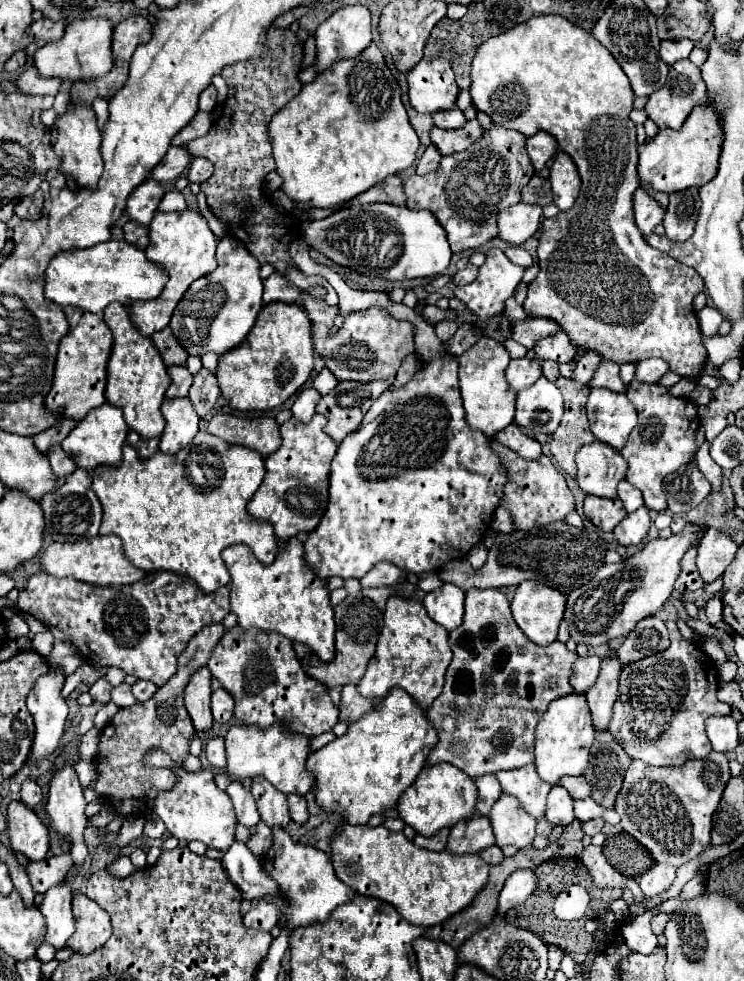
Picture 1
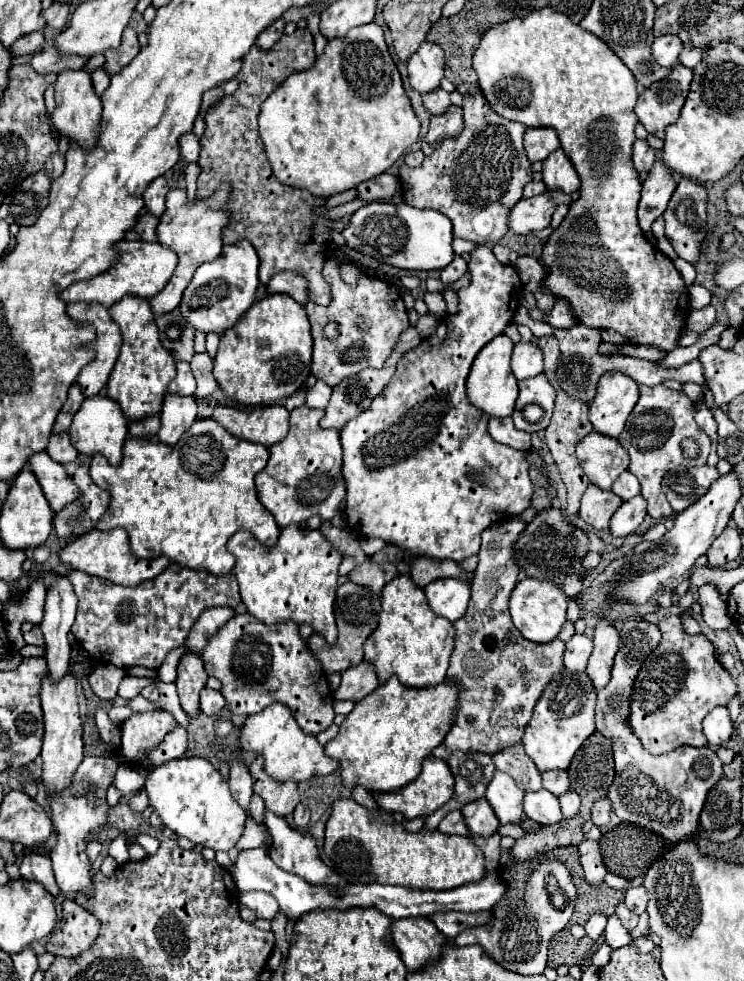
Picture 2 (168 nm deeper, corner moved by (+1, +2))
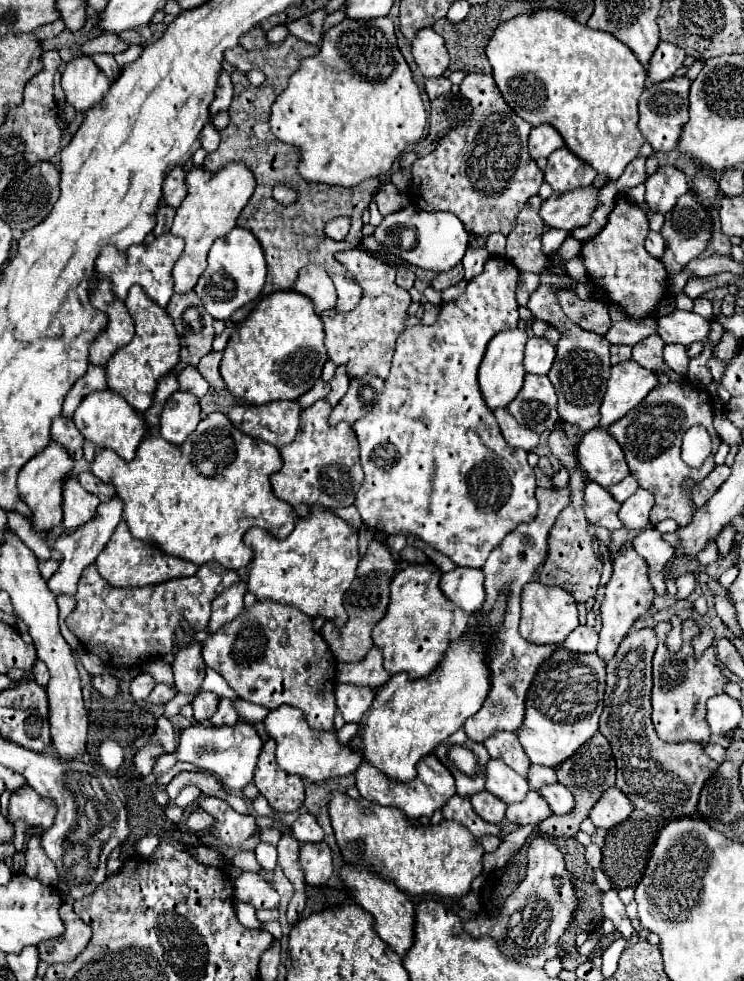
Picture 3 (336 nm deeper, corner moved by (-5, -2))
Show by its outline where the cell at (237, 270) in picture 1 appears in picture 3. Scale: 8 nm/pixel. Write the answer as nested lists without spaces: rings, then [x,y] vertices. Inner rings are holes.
[[[235,227],[225,237],[219,237],[213,243],[209,251],[207,269],[199,277],[199,283],[195,285],[195,293],[203,301],[205,311],[213,315],[213,319],[229,321],[229,317],[239,307],[247,305],[261,293],[265,285],[265,271],[267,271],[267,263],[257,237],[243,227]]]

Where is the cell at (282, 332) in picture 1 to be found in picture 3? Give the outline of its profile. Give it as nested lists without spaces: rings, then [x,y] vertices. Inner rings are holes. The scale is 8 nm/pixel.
[[[287,289],[287,291],[275,291],[261,299],[261,303],[249,313],[249,317],[235,325],[235,331],[231,333],[227,347],[223,351],[221,359],[221,375],[227,383],[227,389],[237,397],[243,399],[249,405],[265,405],[271,401],[293,401],[299,399],[303,393],[307,393],[315,381],[321,377],[321,369],[327,361],[327,349],[325,349],[325,333],[323,323],[319,315],[315,313],[315,305],[309,297]]]

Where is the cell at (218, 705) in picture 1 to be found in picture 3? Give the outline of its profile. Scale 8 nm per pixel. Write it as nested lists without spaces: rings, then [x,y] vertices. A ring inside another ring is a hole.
[[[201,691],[199,695],[195,695],[191,707],[193,707],[193,717],[195,721],[203,723],[207,719],[213,717],[213,713],[217,711],[217,703],[219,703],[219,697],[215,693],[205,693]]]

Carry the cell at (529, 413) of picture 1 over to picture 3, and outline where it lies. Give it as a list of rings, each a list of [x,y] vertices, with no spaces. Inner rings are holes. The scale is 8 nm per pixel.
[[[525,375],[525,383],[507,411],[535,433],[549,431],[557,415],[557,395],[547,375]]]

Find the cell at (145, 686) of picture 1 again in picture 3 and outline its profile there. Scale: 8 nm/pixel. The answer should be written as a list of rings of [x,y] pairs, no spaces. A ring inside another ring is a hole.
[[[159,683],[153,693],[149,695],[149,701],[151,703],[157,703],[157,705],[165,705],[167,701],[171,701],[173,697],[177,695],[177,689],[171,687],[171,685],[165,685],[165,683]]]

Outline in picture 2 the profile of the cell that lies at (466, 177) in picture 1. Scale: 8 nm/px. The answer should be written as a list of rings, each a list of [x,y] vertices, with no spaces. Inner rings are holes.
[[[481,93],[465,97],[463,111],[465,111],[465,129],[459,137],[445,139],[443,143],[439,143],[437,149],[429,157],[425,157],[425,161],[415,169],[401,165],[399,179],[403,189],[403,201],[419,209],[435,209],[447,215],[453,223],[453,235],[459,239],[473,241],[477,245],[485,245],[489,241],[497,243],[507,233],[509,207],[513,207],[521,199],[523,187],[533,179],[531,163],[523,151],[525,127],[517,121],[509,121],[491,111]]]

